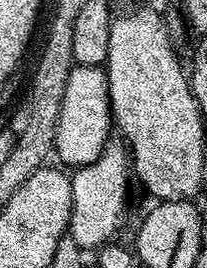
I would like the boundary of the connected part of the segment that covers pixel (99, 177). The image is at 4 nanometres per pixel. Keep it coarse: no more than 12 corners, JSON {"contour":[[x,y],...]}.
{"contour":[[110,141],[72,171],[67,234],[82,251],[116,235],[129,202],[131,158]]}

